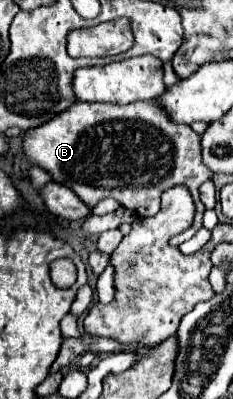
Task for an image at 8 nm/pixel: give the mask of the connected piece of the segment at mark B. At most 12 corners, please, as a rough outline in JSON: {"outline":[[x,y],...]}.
{"outline":[[75,102],[23,132],[29,162],[89,210],[141,218],[213,176],[155,102]]}

